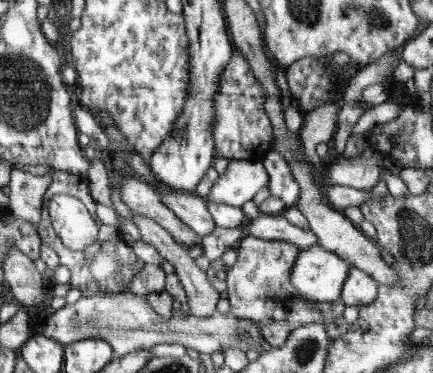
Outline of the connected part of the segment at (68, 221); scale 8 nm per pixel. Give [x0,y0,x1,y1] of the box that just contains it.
[47,194,97,252]

